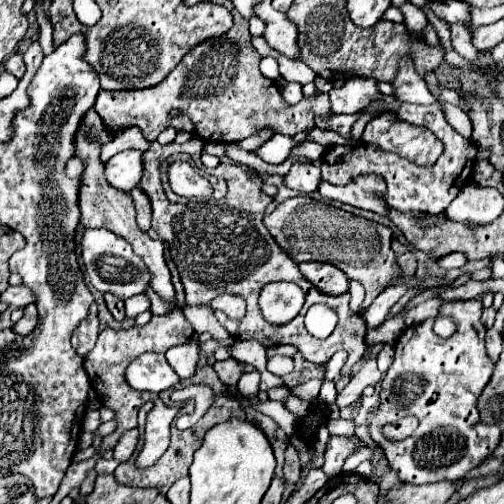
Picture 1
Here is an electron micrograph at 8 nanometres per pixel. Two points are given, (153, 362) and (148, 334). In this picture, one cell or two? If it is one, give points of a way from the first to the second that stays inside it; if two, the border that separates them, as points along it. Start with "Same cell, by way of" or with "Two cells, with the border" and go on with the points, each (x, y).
Two cells, with the border (126, 367), (129, 366), (138, 356), (141, 356), (142, 354), (148, 352), (165, 354)

